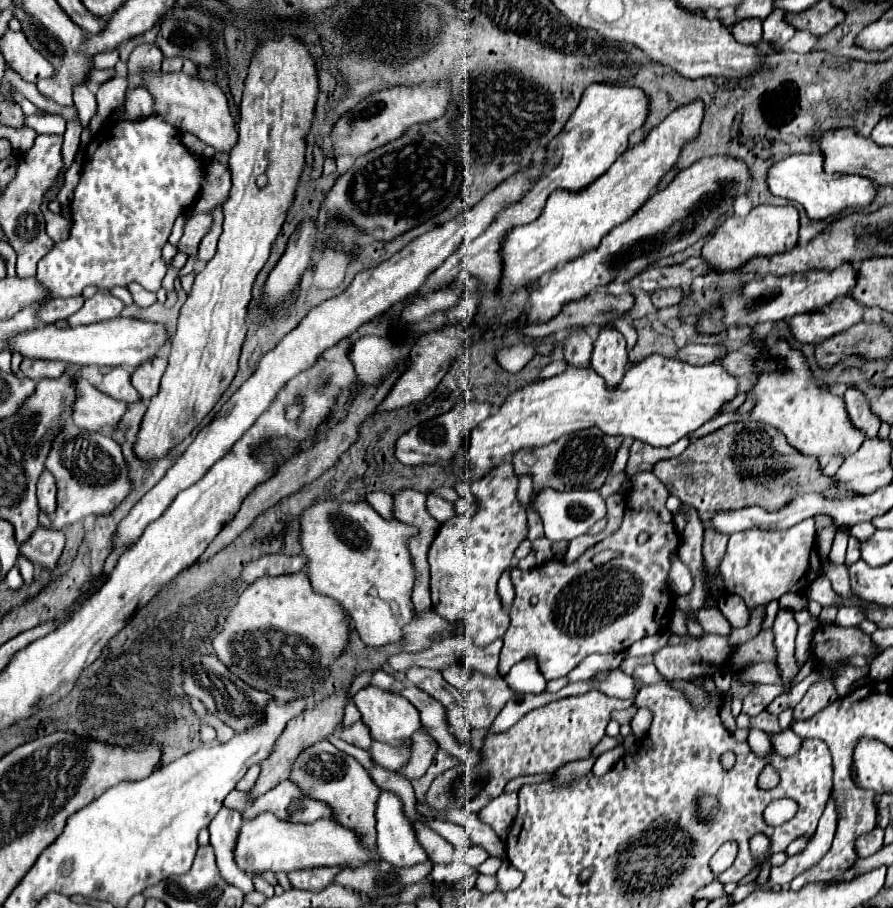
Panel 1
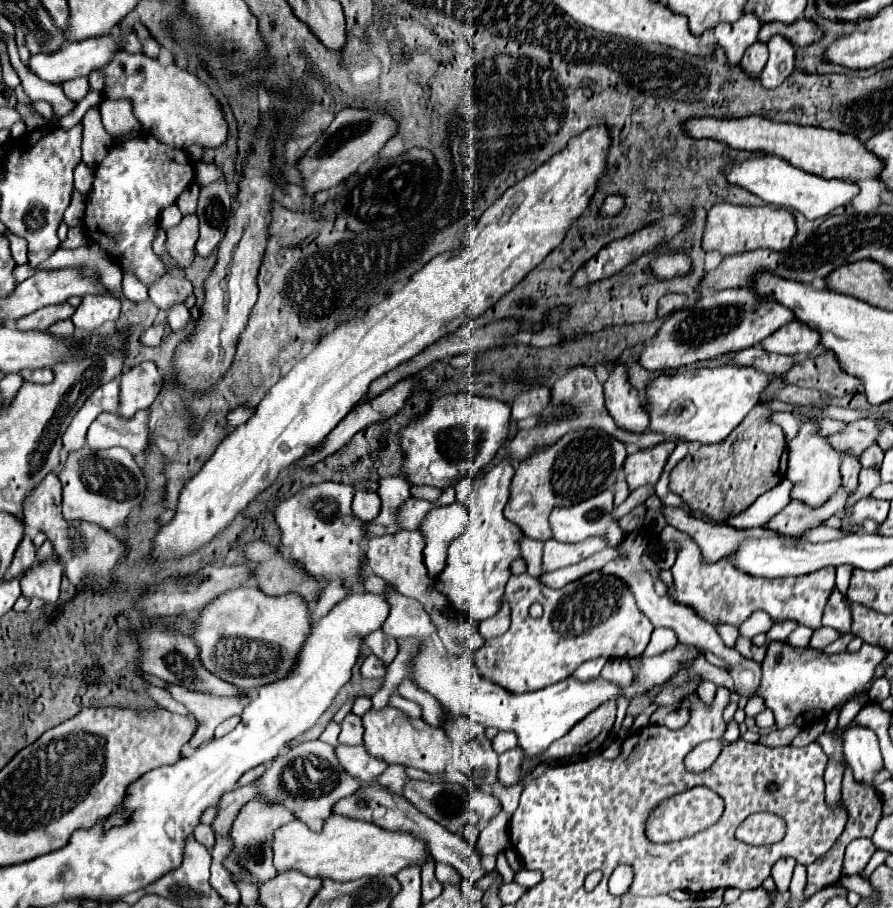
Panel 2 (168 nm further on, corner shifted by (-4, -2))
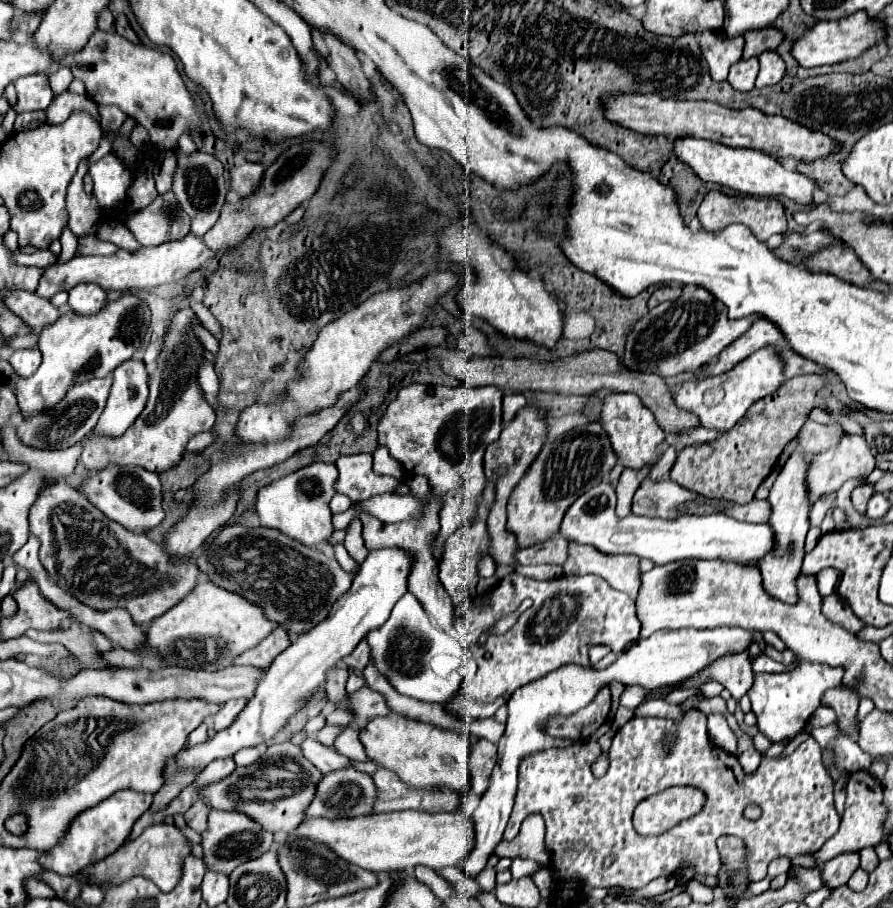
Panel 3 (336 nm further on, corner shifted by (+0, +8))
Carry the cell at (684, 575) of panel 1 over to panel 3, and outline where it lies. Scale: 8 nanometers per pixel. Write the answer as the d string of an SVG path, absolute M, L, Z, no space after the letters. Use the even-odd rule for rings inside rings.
M568 542L568 560L564 562L564 574L596 574L604 578L614 590L626 592L632 600L636 600L636 590L640 584L640 572L638 572L638 558L636 556L612 556L600 554L598 550L592 550L592 546L580 546L576 542Z

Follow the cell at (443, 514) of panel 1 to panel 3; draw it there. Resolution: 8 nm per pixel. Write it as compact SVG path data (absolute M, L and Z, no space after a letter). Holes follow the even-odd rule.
M370 454L340 456L336 468L338 468L336 492L352 498L352 502L360 502L364 498L370 498L372 494L394 492L394 488L400 484L394 478L374 474Z

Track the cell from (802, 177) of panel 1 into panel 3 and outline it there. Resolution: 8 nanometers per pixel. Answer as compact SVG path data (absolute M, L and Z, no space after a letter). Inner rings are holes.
M680 136L674 142L674 154L676 158L690 166L694 174L704 182L714 182L720 186L728 186L736 192L748 194L748 196L786 196L798 204L812 204L812 190L814 180L808 176L802 176L800 172L786 170L780 162L776 162L772 156L748 150L748 148L728 148L718 142L710 142L696 136Z

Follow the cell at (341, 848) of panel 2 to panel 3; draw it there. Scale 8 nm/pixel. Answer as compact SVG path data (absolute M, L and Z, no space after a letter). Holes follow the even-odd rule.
M402 810L402 812L384 812L368 814L360 818L342 818L328 822L328 818L316 818L312 822L304 820L290 838L312 838L314 842L326 844L342 860L350 862L374 874L388 872L408 872L412 874L416 866L426 866L432 870L442 870L446 866L456 866L466 858L474 844L474 820L462 812L422 812L422 810Z

